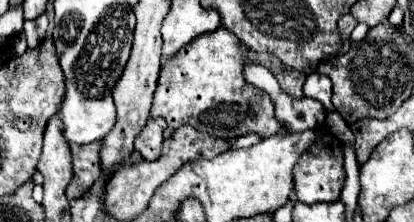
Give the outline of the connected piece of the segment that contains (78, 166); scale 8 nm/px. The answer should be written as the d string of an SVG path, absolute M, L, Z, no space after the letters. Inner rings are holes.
M100 142L98 144L88 144L88 146L78 146L70 144L72 150L72 170L74 178L70 180L66 188L68 200L76 200L84 196L84 192L92 186L96 178L100 178Z

